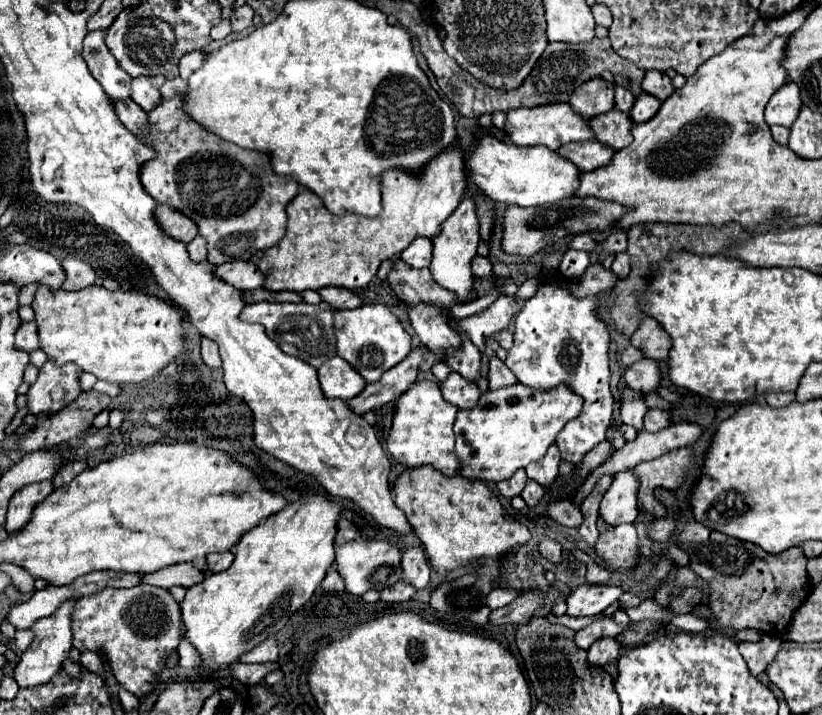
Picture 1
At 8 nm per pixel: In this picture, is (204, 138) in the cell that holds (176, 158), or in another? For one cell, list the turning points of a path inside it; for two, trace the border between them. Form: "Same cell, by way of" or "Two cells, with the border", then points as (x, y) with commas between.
Same cell, by way of (191, 146)

